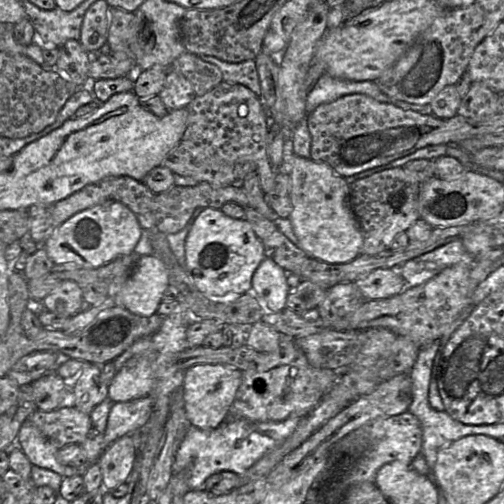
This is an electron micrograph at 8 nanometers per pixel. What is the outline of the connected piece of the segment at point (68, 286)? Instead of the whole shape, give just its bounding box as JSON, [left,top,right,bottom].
[43,280,82,317]

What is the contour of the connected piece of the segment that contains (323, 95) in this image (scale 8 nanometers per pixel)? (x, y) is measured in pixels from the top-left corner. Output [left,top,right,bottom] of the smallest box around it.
[306,72,433,115]

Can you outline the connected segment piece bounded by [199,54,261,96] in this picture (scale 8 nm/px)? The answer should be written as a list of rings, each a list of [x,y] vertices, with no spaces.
[[[199,55],[203,60],[216,65],[222,72],[223,80],[246,86],[257,96],[261,95],[261,86],[255,59],[242,62],[228,62],[215,56]]]

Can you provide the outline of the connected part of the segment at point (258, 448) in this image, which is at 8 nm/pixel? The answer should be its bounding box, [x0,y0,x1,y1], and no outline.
[173,417,301,490]

